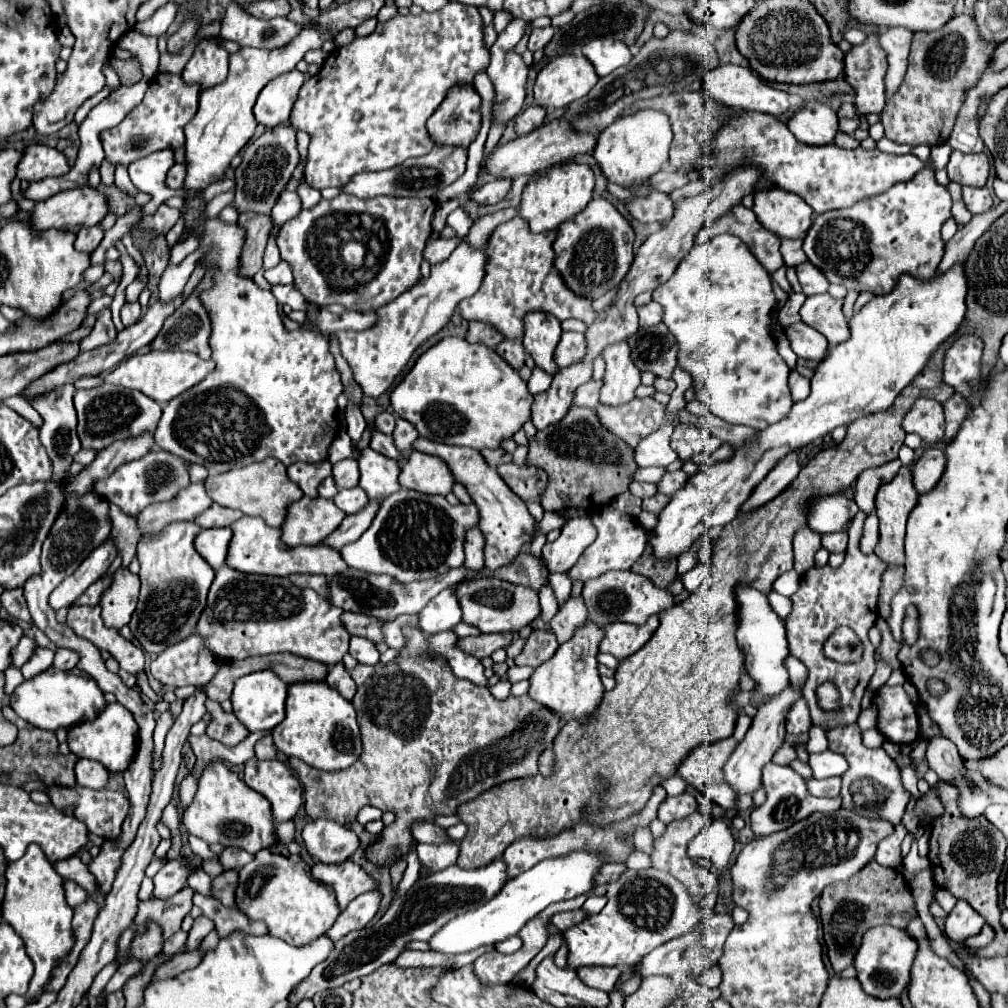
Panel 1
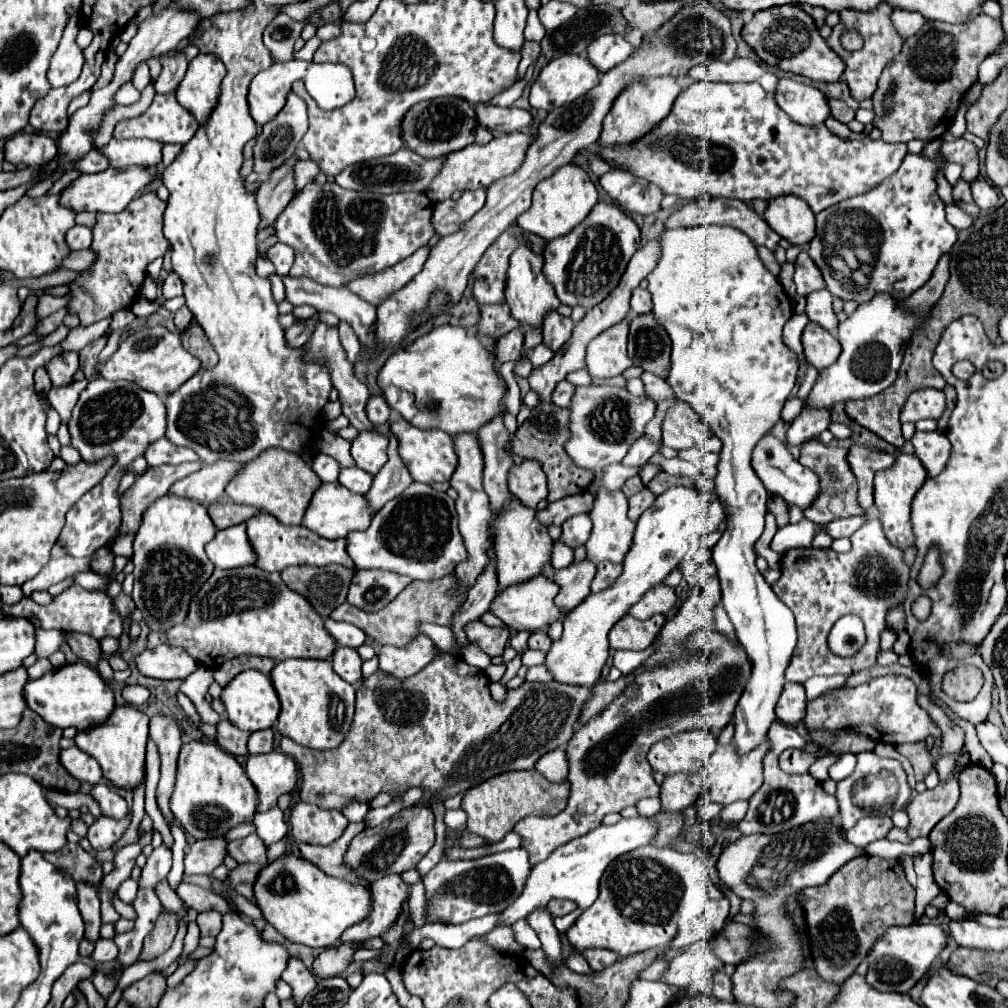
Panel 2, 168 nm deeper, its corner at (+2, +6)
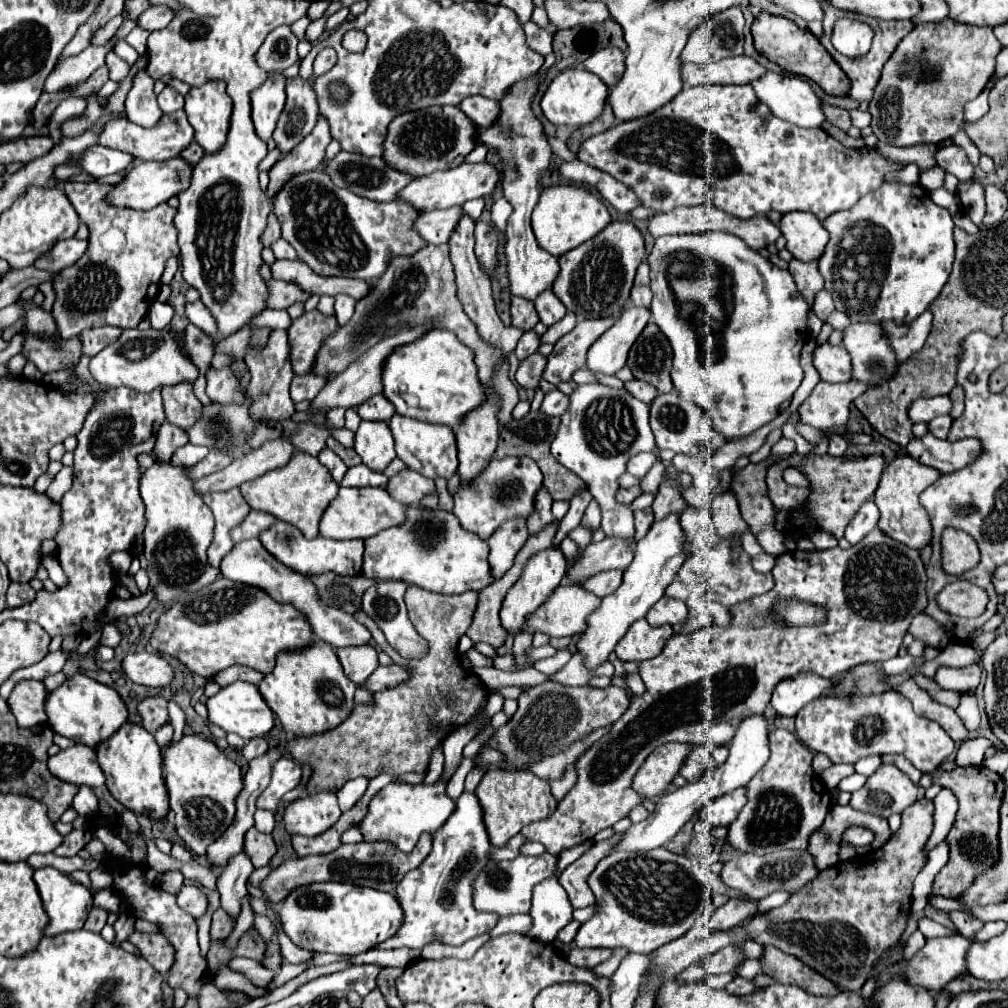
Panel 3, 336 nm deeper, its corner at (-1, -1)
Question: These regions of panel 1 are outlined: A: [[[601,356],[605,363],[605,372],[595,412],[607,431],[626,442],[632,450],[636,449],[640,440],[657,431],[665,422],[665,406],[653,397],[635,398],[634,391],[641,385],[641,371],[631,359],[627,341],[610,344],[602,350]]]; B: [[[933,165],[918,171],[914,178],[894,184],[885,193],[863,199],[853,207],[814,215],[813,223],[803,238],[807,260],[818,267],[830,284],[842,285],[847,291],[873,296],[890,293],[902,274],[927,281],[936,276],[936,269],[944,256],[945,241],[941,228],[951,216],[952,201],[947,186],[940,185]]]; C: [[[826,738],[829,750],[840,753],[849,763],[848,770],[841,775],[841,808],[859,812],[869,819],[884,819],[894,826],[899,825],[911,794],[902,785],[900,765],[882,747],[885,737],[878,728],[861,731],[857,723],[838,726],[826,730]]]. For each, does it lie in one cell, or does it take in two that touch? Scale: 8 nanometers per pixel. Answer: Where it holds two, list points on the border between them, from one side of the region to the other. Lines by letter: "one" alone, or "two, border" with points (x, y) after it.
A: two, border (635, 398), (617, 405), (606, 405), (599, 402)
B: one
C: two, border (861, 731), (861, 741), (866, 746), (881, 746)

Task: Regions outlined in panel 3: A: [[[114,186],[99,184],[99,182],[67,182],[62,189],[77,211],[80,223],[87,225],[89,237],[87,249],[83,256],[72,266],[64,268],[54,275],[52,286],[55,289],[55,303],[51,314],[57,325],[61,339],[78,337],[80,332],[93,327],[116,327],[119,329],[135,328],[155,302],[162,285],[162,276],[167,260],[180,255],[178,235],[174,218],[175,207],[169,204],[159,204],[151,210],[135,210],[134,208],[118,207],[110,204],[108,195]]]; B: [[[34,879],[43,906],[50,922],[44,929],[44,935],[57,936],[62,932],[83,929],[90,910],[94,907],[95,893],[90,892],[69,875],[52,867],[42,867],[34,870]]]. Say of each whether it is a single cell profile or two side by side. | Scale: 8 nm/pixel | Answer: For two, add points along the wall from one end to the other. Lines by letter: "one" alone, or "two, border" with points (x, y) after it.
A: one
B: one

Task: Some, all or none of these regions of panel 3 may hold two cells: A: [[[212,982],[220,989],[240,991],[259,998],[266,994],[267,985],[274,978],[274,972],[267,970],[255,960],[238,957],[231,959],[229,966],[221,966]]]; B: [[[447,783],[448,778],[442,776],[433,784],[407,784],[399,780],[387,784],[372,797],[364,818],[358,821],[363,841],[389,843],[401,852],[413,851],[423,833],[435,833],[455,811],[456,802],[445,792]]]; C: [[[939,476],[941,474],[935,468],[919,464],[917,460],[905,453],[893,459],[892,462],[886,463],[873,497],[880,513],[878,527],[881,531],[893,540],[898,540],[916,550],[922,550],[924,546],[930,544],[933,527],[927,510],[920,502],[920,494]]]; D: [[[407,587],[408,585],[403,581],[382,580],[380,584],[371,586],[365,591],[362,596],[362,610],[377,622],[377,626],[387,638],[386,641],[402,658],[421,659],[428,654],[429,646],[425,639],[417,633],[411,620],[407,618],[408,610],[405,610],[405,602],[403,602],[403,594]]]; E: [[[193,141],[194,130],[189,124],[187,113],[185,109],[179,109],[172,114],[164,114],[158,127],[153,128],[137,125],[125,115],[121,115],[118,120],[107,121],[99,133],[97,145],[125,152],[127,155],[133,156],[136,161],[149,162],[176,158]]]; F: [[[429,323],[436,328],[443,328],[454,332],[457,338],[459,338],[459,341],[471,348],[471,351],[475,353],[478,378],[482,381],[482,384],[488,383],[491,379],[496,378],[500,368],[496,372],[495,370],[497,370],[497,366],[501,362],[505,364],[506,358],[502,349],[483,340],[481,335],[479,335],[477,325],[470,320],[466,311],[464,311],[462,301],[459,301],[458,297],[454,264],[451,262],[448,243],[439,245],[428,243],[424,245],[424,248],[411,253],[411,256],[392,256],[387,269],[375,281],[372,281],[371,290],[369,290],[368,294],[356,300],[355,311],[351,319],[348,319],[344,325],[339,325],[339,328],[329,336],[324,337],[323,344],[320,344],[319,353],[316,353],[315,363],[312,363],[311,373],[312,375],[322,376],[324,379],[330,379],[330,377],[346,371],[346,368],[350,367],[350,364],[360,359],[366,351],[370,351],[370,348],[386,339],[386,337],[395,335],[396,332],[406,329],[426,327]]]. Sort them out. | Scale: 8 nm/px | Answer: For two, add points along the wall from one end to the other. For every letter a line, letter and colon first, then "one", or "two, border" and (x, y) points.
A: two, border (228, 966), (235, 971), (243, 973), (257, 986), (259, 985), (264, 988)
B: one
C: one
D: one
E: one
F: one

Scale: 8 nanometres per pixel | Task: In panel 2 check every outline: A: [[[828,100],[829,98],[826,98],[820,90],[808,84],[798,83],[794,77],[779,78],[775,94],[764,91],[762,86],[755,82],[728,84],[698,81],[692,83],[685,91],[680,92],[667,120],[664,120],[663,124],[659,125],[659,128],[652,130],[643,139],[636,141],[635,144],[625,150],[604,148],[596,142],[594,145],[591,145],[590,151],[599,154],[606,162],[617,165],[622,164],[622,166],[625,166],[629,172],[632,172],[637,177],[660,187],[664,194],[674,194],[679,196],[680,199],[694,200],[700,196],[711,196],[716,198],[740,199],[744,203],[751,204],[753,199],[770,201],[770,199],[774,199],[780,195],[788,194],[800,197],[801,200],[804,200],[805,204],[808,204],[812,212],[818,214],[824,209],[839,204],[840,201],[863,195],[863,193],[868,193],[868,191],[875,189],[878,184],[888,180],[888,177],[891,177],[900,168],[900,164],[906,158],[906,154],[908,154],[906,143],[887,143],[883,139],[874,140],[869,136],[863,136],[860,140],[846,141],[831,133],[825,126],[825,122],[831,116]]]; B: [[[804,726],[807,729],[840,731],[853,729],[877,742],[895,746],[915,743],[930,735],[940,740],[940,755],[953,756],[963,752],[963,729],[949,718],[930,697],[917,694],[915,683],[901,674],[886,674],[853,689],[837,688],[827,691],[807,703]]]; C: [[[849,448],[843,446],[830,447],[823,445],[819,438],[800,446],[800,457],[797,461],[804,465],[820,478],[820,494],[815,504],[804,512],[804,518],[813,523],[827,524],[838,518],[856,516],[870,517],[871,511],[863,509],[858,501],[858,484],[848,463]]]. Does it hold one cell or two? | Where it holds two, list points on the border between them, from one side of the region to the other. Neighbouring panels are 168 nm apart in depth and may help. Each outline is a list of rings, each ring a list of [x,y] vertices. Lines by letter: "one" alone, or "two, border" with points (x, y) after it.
A: two, border (775, 94), (777, 106), (797, 124), (804, 124), (808, 127), (824, 125)
B: two, border (917, 694), (916, 699), (940, 732), (940, 737)
C: one

